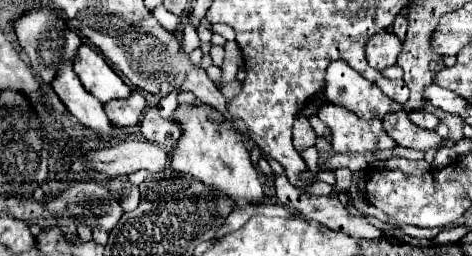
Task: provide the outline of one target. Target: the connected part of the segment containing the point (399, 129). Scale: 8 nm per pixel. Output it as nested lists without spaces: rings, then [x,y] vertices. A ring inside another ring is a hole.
[[[398,111],[398,113],[386,115],[382,127],[400,147],[410,147],[410,149],[420,149],[420,151],[444,147],[444,139],[442,137],[438,137],[434,131],[426,131],[426,129],[416,127],[408,119],[406,111]]]

